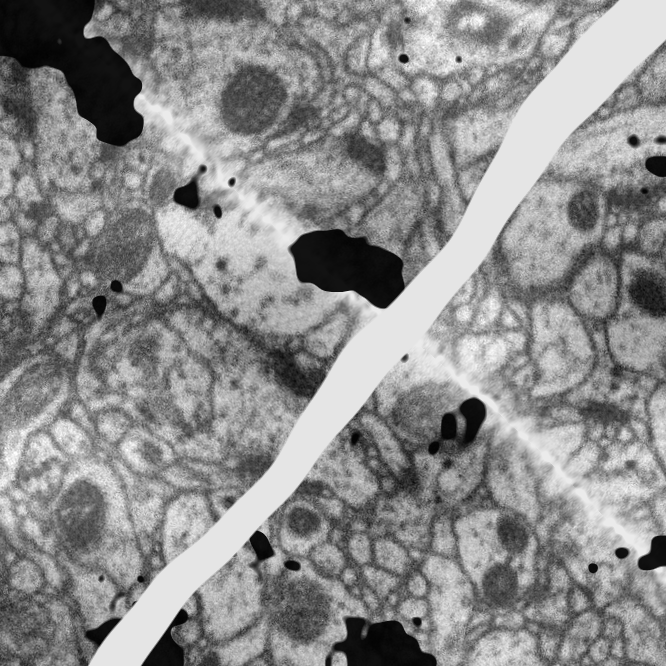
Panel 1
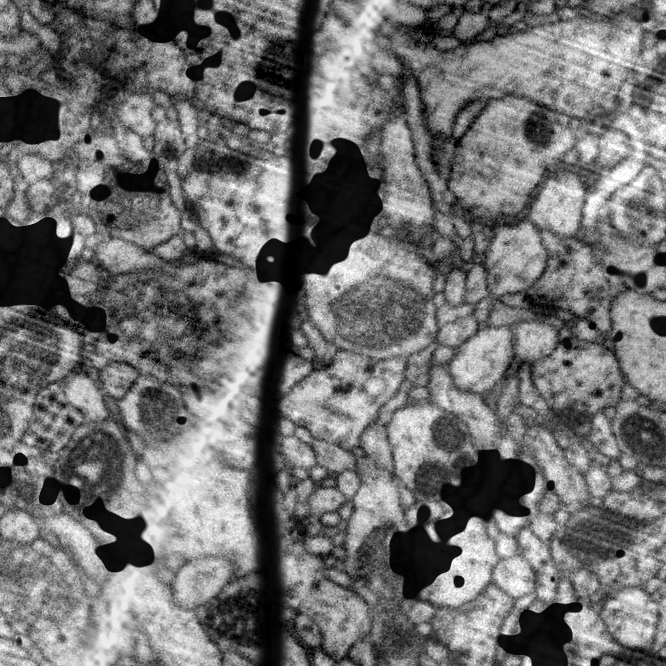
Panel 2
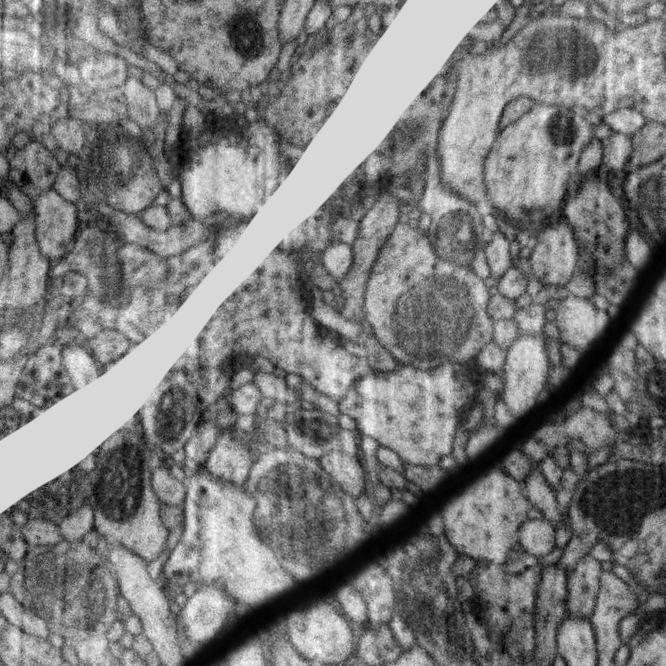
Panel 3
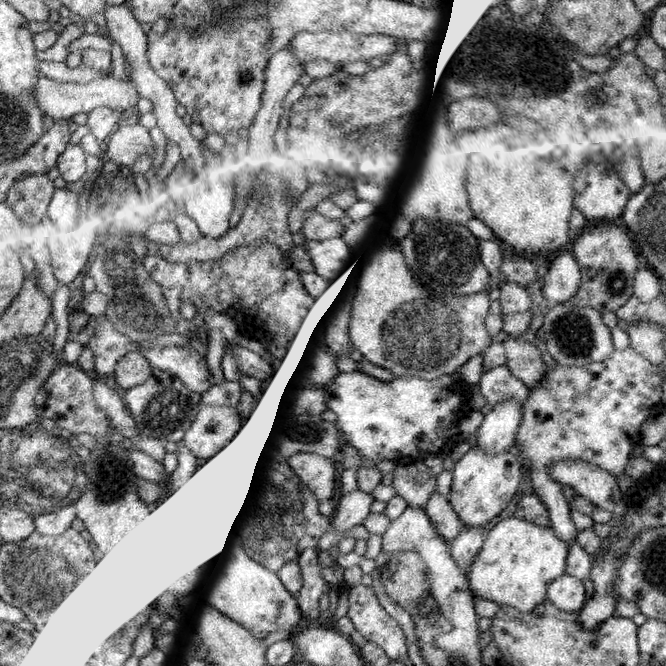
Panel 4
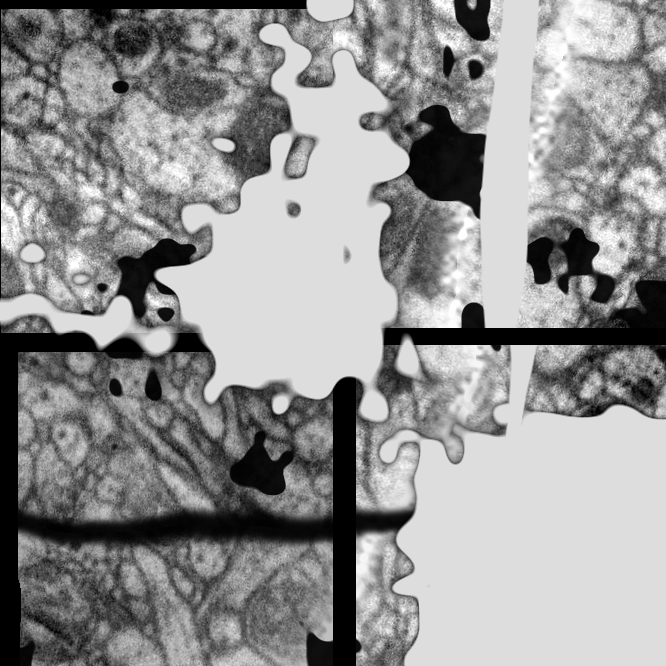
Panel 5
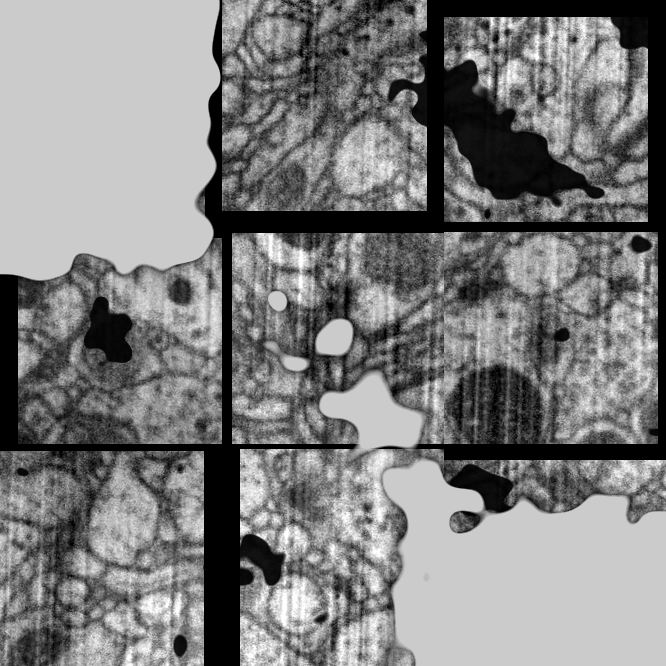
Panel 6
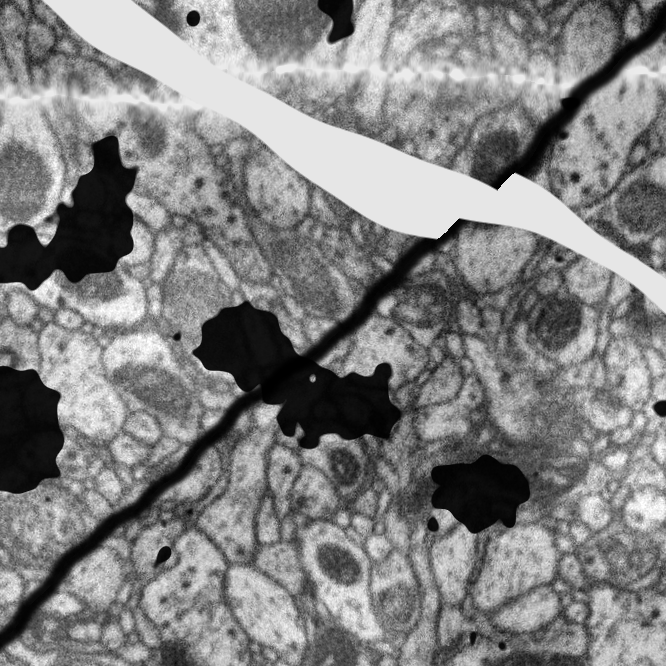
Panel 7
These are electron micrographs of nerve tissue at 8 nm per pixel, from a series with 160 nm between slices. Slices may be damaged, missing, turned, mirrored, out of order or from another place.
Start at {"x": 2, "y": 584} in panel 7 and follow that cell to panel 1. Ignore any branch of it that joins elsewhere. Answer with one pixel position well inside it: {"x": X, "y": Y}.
{"x": 26, "y": 576}

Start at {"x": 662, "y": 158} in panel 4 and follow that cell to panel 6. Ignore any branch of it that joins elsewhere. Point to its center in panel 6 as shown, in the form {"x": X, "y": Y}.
{"x": 176, "y": 359}

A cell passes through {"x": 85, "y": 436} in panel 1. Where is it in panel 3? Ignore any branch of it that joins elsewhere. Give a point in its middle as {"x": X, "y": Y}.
{"x": 86, "y": 370}

